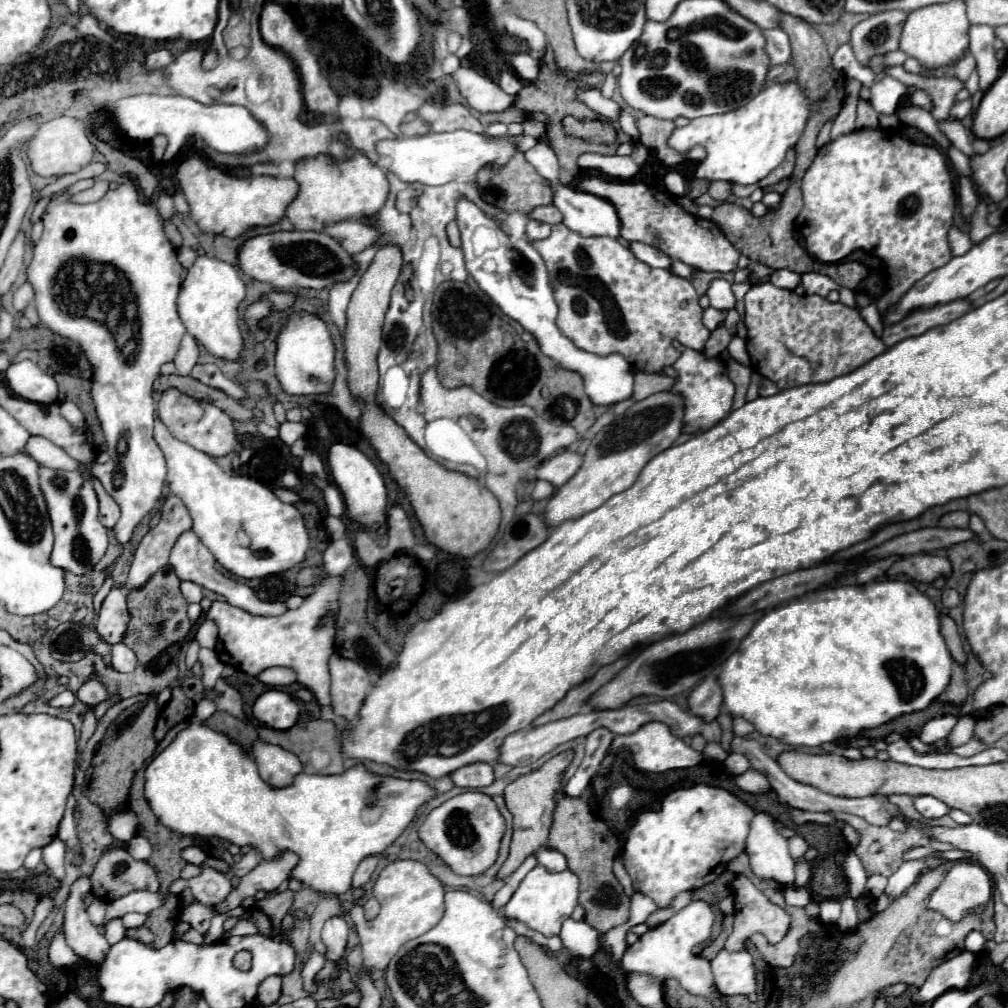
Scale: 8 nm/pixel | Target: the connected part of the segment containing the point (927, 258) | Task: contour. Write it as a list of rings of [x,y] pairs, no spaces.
[[[852,131],[840,135],[818,151],[802,179],[802,193],[804,207],[796,225],[812,257],[820,261],[840,261],[852,251],[864,249],[886,263],[890,281],[888,291],[876,301],[880,313],[898,301],[918,279],[952,259],[946,233],[952,227],[956,193],[946,157],[936,147],[910,143],[890,131]]]

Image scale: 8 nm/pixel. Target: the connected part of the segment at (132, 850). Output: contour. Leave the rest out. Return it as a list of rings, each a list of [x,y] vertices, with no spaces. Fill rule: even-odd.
[[[136,835],[132,837],[128,843],[126,843],[126,851],[134,857],[134,859],[148,859],[150,853],[152,853],[152,843],[142,837],[142,835]]]

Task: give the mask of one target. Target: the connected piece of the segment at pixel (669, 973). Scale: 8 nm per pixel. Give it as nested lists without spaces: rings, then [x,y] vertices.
[[[692,901],[676,915],[672,915],[666,923],[648,929],[634,945],[630,945],[622,959],[624,969],[636,973],[650,973],[660,981],[674,977],[688,993],[704,999],[714,999],[712,993],[716,991],[716,987],[714,987],[714,975],[710,971],[710,963],[692,953],[692,931],[712,931],[714,919],[716,919],[714,905],[710,905],[708,901]]]

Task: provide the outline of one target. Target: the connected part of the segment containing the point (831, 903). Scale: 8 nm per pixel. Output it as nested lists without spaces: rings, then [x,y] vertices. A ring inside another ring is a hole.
[[[826,899],[822,903],[818,903],[820,907],[820,919],[822,923],[836,923],[838,915],[840,915],[840,903],[834,899]]]

